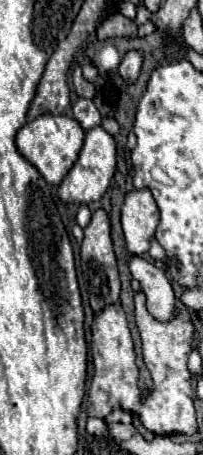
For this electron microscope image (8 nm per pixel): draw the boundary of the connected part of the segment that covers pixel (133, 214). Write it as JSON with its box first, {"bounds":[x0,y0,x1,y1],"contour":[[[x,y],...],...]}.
{"bounds":[121,189,159,255],"contour":[[[149,189],[127,193],[121,211],[121,223],[127,249],[133,255],[147,253],[155,235],[155,227],[159,225],[159,207]]]}

